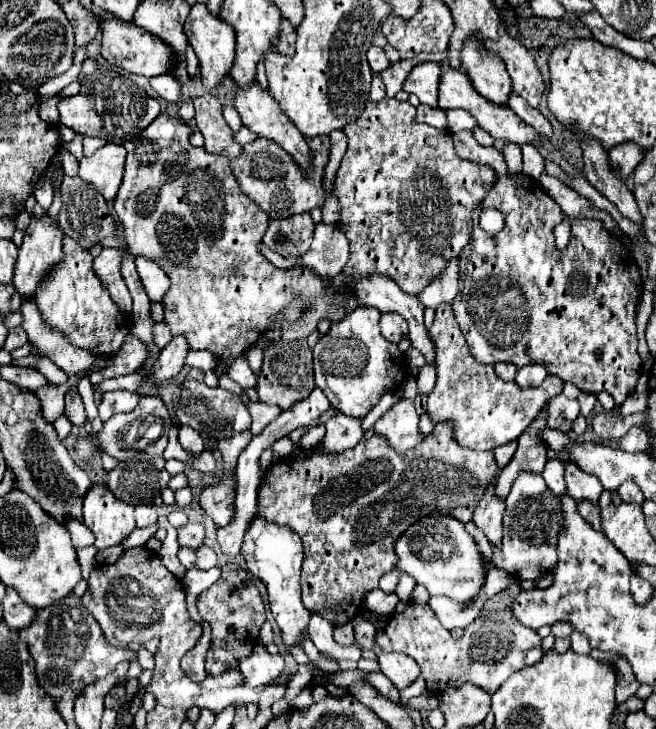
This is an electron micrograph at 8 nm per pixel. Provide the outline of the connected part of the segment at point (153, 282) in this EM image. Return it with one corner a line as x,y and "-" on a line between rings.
136,257
136,271
150,301
160,301
160,297
168,291
170,285
168,275
154,261
146,257

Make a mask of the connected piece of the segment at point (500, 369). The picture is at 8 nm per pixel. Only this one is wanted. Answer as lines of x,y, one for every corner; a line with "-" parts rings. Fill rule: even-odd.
496,363
494,369
496,369
496,375
504,381
512,381
516,375
516,365
512,365
512,363

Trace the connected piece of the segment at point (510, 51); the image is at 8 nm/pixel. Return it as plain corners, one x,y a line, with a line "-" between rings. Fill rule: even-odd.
502,33
498,41
484,41
484,49
506,63
506,69
512,77
514,93
526,99
530,107
538,107
546,85
530,51
506,33

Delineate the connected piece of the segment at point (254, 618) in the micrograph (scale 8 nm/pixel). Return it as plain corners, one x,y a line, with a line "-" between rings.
236,563
222,567
222,577
198,595
198,613
212,629
212,643
206,657
206,673
222,675
226,671
238,669
242,657
248,657
258,643
258,633
266,621
264,603
252,575

